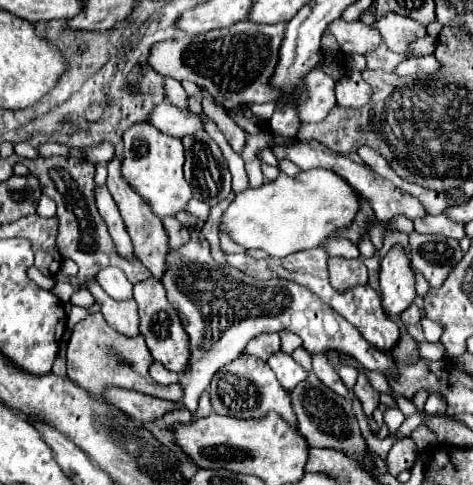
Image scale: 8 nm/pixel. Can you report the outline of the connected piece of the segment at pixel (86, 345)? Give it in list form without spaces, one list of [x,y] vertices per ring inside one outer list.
[[[102,313],[88,315],[86,319],[82,319],[80,323],[74,325],[70,341],[68,341],[66,357],[68,357],[68,377],[74,383],[78,383],[80,387],[88,389],[90,393],[92,391],[100,393],[100,389],[104,389],[106,385],[120,385],[120,387],[136,389],[140,393],[146,393],[146,395],[152,395],[158,399],[166,399],[166,401],[182,401],[182,397],[184,397],[180,383],[160,385],[160,383],[152,381],[152,377],[148,373],[152,355],[148,353],[144,337],[142,335],[126,337],[126,335],[118,333],[116,329],[112,329],[106,323]]]

